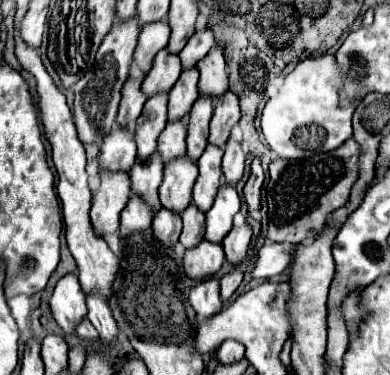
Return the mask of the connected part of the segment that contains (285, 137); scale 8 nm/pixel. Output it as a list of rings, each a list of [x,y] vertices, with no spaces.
[[[334,54],[306,58],[284,78],[280,92],[262,110],[262,132],[268,146],[286,160],[300,160],[304,152],[330,152],[352,138],[352,114],[362,96],[350,104],[340,104],[342,78]]]

